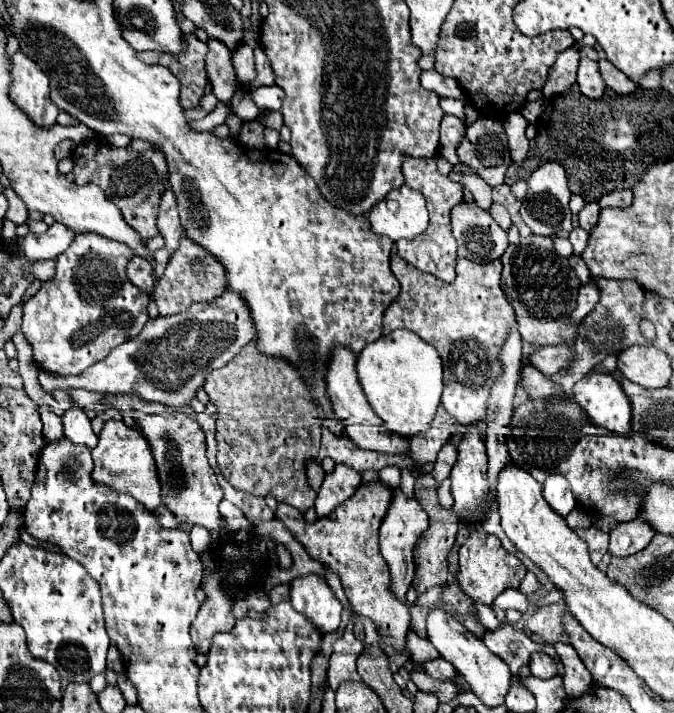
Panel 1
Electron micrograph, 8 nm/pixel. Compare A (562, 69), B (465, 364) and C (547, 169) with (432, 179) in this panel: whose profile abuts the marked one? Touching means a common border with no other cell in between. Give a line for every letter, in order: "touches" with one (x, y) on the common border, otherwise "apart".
A: apart
B: touches (428, 271)
C: apart

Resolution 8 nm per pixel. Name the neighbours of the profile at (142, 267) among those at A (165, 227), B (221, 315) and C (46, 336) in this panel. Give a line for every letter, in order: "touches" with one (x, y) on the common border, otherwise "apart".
A: apart
B: apart
C: touches (134, 283)

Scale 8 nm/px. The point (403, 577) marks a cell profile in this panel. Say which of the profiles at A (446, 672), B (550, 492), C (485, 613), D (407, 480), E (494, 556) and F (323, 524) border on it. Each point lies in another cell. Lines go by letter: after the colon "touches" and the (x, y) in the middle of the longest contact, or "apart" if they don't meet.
A: apart
B: apart
C: apart
D: touches (404, 493)
E: apart
F: touches (390, 577)

